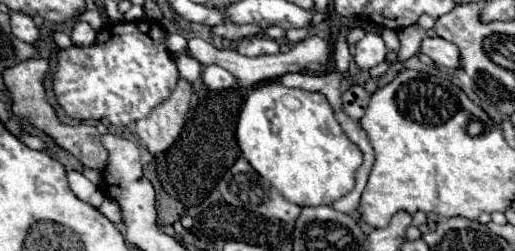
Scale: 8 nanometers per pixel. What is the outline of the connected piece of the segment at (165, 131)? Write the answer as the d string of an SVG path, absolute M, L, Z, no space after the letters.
M180 77L172 95L162 101L148 117L136 121L136 135L146 151L152 155L162 153L178 139L190 109L190 95L192 85Z

